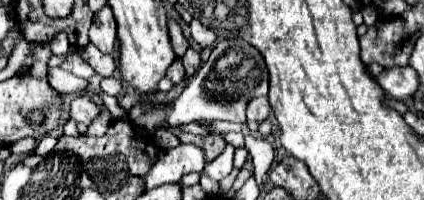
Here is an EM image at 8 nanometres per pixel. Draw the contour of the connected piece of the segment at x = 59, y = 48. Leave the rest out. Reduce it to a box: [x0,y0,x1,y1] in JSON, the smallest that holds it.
[49,32,69,54]

